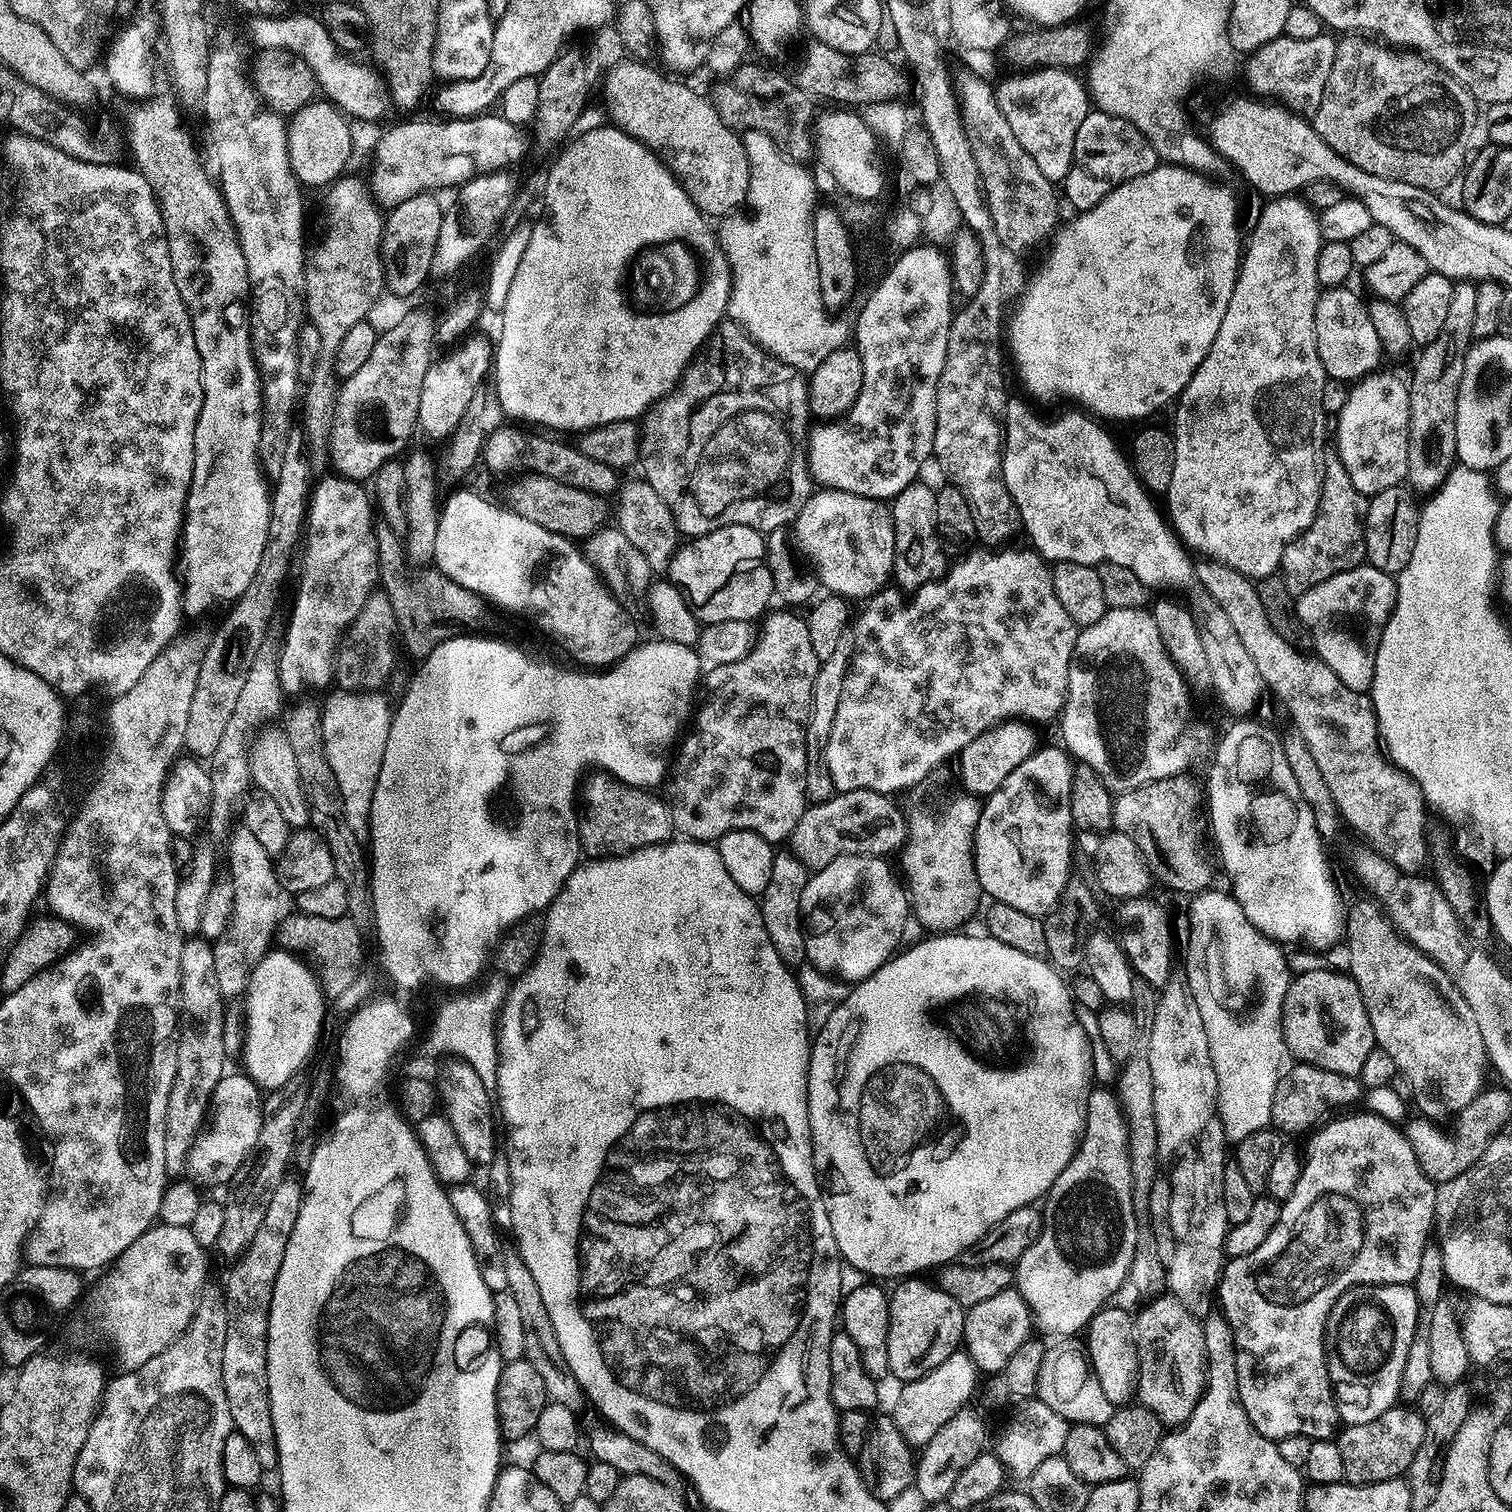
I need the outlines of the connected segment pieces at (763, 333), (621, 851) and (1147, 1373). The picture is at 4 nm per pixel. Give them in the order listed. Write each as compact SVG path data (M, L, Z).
M746 132L742 136L746 158L749 159L749 188L745 210L737 210L730 216L723 217L718 224L718 239L722 250L728 259L728 267L732 270L732 293L728 303L727 315L735 320L737 324L744 327L745 332L772 356L776 356L782 362L797 368L799 372L810 374L822 362L822 358L827 358L829 354L834 354L834 350L845 347L850 340L850 332L844 328L836 328L834 321L828 317L829 309L820 300L819 286L816 280L815 258L811 248L811 238L809 236L810 205L808 206L808 180L804 177L805 169L801 165L793 164L786 159L774 146L774 142L764 132Z
M611 777L583 785L580 818L580 847L588 858L626 856L652 844L662 844L674 836L672 810L649 791L631 788Z
M1171 1294L1156 1296L1134 1316L1136 1334L1136 1391L1139 1403L1149 1408L1165 1426L1182 1426L1190 1418L1194 1406L1204 1390L1204 1325L1178 1298Z

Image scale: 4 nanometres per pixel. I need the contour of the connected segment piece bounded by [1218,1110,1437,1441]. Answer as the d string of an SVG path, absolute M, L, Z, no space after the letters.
M1361 1110L1357 1116L1344 1116L1341 1120L1331 1120L1321 1123L1307 1137L1307 1139L1309 1138L1308 1149L1304 1154L1302 1152L1300 1176L1297 1178L1292 1196L1280 1204L1280 1217L1274 1230L1270 1230L1270 1234L1266 1234L1266 1242L1262 1242L1262 1246L1258 1246L1258 1250L1254 1250L1250 1254L1231 1257L1225 1263L1224 1270L1220 1274L1218 1308L1224 1319L1228 1321L1228 1329L1232 1331L1232 1338L1236 1345L1238 1398L1242 1402L1254 1430L1258 1430L1258 1434L1262 1434L1268 1440L1277 1441L1291 1436L1305 1436L1310 1441L1330 1440L1337 1435L1336 1424L1341 1423L1341 1418L1336 1403L1336 1393L1333 1392L1332 1383L1328 1377L1328 1353L1326 1351L1328 1316L1331 1314L1333 1306L1346 1293L1361 1286L1412 1284L1418 1274L1418 1266L1422 1262L1422 1250L1429 1244L1430 1237L1434 1232L1437 1185L1433 1184L1432 1179L1422 1170L1407 1135L1401 1131L1399 1133L1391 1121L1384 1120L1381 1116L1375 1116L1367 1110Z

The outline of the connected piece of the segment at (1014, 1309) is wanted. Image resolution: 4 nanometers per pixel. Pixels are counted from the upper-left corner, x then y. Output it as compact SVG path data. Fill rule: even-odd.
M1011 1286L965 1311L962 1344L981 1373L1000 1374L1003 1373L1006 1362L1010 1362L1014 1350L1018 1350L1018 1346L1022 1346L1022 1342L1033 1335L1032 1330L1034 1331L1033 1313L1022 1294Z

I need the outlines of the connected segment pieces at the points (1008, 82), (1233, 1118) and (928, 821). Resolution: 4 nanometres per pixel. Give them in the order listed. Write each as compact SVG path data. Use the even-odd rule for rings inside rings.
M1037 68L1020 74L1008 76L1000 85L995 85L996 105L1010 124L1022 150L1034 158L1034 166L1038 166L1048 180L1063 181L1072 165L1074 134L1090 110L1090 97L1081 77L1079 80L1076 74L1062 68Z
M1216 891L1201 892L1189 899L1192 901L1188 904L1188 949L1184 952L1182 976L1206 1030L1206 1042L1210 1046L1210 1058L1218 1078L1216 1112L1222 1122L1224 1139L1235 1142L1250 1138L1250 1134L1272 1124L1274 1090L1282 1075L1280 1063L1286 1060L1282 1006L1290 975L1288 964L1284 961L1285 949L1253 926L1235 896L1227 891Z
M927 783L918 784L907 793L908 842L899 853L898 859L904 867L902 880L906 885L911 915L920 923L921 929L942 934L947 930L959 929L956 928L959 924L966 923L976 908L976 896L981 895L980 885L976 883L976 867L972 854L972 835L976 832L981 805L977 797L971 794L959 794L960 796L952 796L947 800L928 787Z

